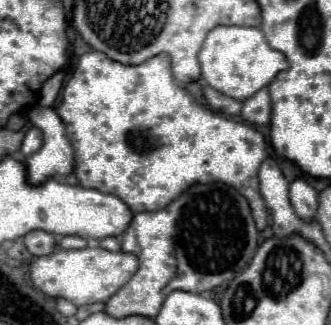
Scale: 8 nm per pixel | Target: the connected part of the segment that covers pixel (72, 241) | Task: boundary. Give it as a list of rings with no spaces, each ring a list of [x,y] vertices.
[[[76,235],[62,237],[62,241],[60,241],[60,247],[62,247],[62,249],[84,249],[86,245],[88,245],[88,243],[86,243],[86,239],[76,237]]]

